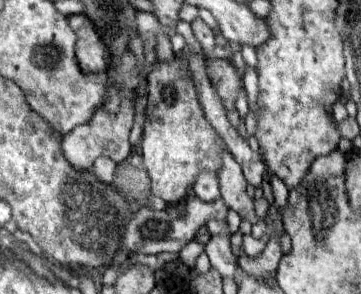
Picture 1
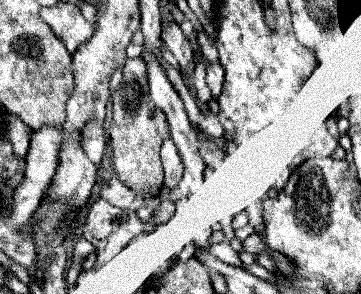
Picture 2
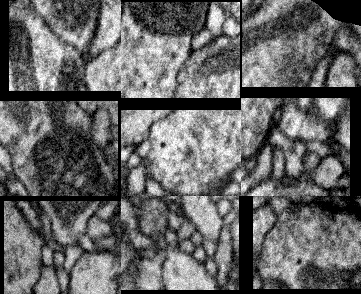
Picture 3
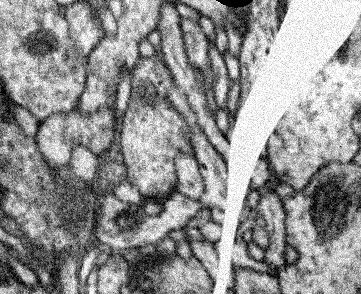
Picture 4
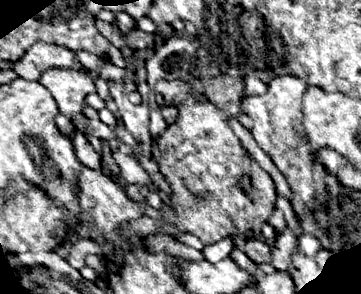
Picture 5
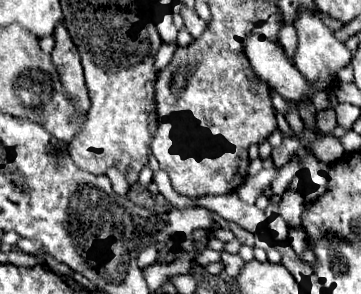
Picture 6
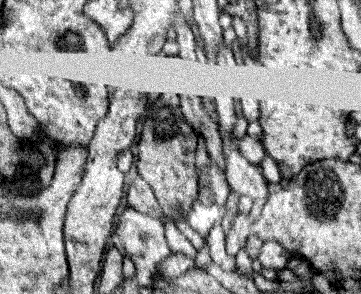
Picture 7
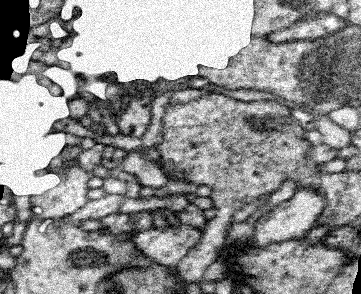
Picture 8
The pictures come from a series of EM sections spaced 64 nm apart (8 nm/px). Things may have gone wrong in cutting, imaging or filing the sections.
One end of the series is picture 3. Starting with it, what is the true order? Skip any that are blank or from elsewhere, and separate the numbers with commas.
3, 6, 8, 5, 1, 4, 2, 7

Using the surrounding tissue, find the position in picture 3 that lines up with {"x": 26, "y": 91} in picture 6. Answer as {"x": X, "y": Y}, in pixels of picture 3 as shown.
{"x": 72, "y": 1}

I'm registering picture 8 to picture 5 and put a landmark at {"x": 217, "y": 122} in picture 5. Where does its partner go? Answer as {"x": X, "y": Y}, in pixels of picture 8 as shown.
{"x": 188, "y": 104}

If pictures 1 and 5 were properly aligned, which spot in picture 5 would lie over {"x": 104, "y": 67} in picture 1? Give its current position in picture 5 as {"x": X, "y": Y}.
{"x": 311, "y": 166}

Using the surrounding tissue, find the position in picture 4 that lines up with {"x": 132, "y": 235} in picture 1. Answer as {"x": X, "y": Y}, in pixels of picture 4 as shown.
{"x": 109, "y": 226}

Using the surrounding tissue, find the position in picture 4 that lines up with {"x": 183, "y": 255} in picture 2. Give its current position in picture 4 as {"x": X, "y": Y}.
{"x": 181, "y": 244}

